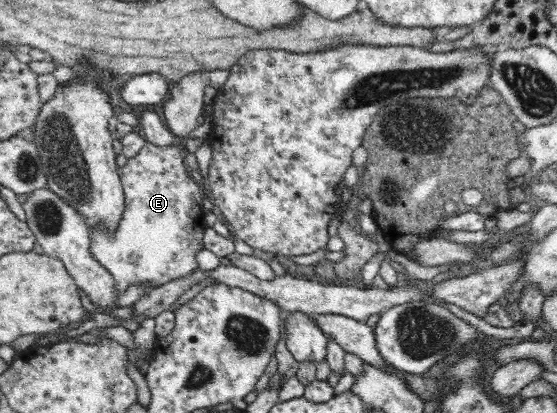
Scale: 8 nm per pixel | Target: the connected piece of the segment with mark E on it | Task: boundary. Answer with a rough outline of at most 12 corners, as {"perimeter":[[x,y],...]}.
{"perimeter":[[175,144],[118,175],[116,228],[88,253],[116,293],[191,275],[205,250],[203,188]]}

